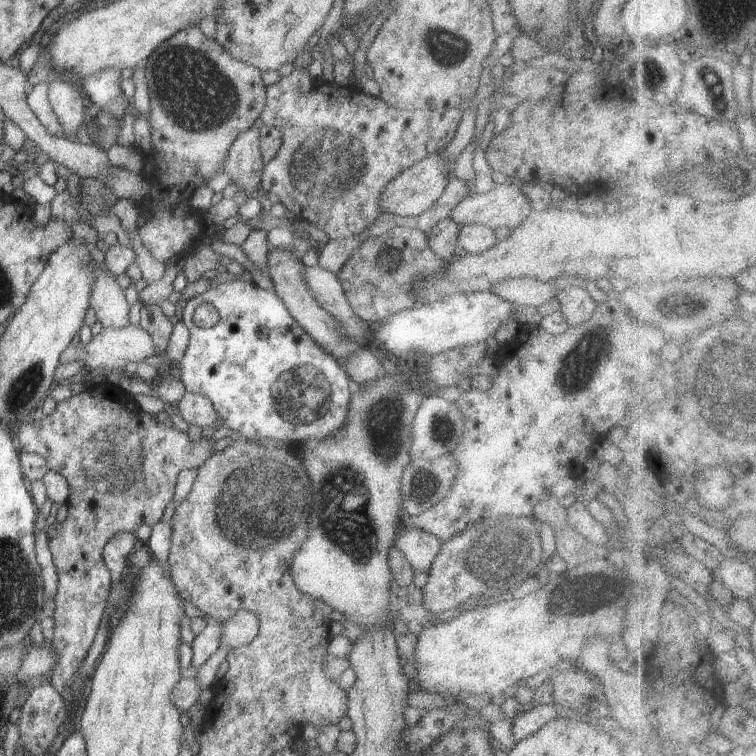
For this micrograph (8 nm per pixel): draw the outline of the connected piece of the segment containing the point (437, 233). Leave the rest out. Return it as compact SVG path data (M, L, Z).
M450 217L442 219L431 230L426 232L428 246L432 252L450 262L458 251L457 238L462 226L454 222Z

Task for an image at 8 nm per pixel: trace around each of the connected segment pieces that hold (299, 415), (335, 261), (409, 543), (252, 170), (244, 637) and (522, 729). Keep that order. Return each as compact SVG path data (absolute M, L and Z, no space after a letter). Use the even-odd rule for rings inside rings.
M228 280L187 300L182 321L190 332L190 344L184 358L177 362L186 392L210 398L218 413L218 420L223 420L223 424L231 430L240 432L242 438L259 445L268 439L270 444L272 441L290 444L310 438L332 438L348 426L350 398L354 391L352 381L338 360L320 348L292 318L287 306L275 292L263 290L254 283ZM204 302L214 306L220 316L218 323L210 328L198 327L193 320L194 310Z
M348 235L346 238L341 238L338 240L329 240L320 256L318 256L317 265L322 268L322 270L329 270L334 274L342 270L345 262L352 256L352 252L362 244L363 240L360 235L352 236Z
M404 524L396 534L396 548L402 550L415 573L428 572L436 554L443 548L443 541L429 532L406 528Z
M259 124L238 135L224 160L224 172L239 188L233 199L239 206L249 199L248 195L254 189L258 189L263 176L265 162L260 150Z
M240 610L221 625L220 646L226 646L228 650L246 646L258 636L258 616L250 611Z
M536 704L519 710L515 714L514 720L511 720L515 742L522 742L522 740L540 730L544 724L557 718L558 710L556 708L556 705Z

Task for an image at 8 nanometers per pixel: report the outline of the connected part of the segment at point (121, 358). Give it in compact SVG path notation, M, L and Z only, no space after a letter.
M130 325L124 328L103 327L100 333L92 336L89 343L79 342L74 345L70 343L68 348L60 354L60 362L82 361L84 366L101 374L112 372L113 370L122 370L128 362L142 363L146 358L156 354L156 347L150 338L150 334L142 327Z

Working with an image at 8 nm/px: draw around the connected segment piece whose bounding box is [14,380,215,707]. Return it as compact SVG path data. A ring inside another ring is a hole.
M102 380L57 404L50 416L37 422L32 419L29 423L17 426L14 432L20 453L40 454L46 460L48 468L62 474L70 486L66 520L56 522L46 530L58 572L58 592L53 596L54 636L52 640L48 640L49 648L56 654L56 664L49 676L52 686L71 707L74 704L72 678L76 676L98 634L98 626L108 604L111 582L114 579L103 559L104 546L120 532L135 534L143 524L158 524L166 506L174 498L178 474L186 468L202 466L215 453L215 441L207 432L198 442L192 442L186 433L179 432L174 426L165 426L156 416L142 411L126 390Z

